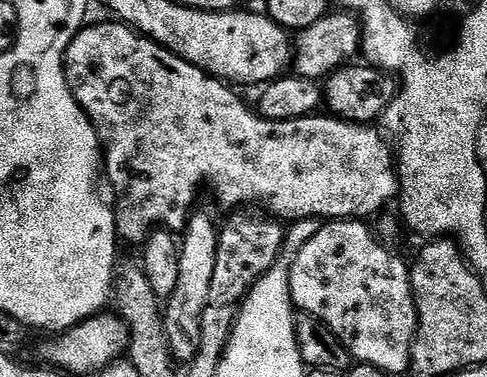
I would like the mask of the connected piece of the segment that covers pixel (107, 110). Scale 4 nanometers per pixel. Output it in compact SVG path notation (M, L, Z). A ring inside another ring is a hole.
M120 21L113 23L97 23L81 28L71 41L69 50L65 52L65 79L69 83L75 101L85 111L86 117L93 122L97 131L97 139L101 142L103 152L103 171L107 176L108 186L115 196L115 210L117 212L117 234L122 240L129 243L144 244L152 231L164 229L174 233L184 232L185 224L195 210L193 202L197 199L197 186L206 183L213 190L213 195L229 209L245 209L248 203L258 203L272 218L278 221L296 221L299 219L320 219L322 221L336 221L338 219L368 220L368 215L380 216L389 202L396 200L399 195L399 180L395 166L395 151L390 140L376 126L362 125L360 123L347 123L344 119L330 117L325 113L314 113L302 119L291 121L271 121L257 114L252 106L249 107L236 95L232 86L226 85L222 80L200 71L195 65L181 59L173 51L161 47L151 39L126 27Z

